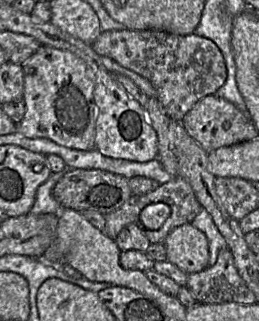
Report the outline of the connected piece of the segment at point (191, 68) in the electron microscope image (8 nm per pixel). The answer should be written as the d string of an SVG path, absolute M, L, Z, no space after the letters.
M161 30L102 31L90 44L100 56L108 57L147 79L170 119L183 120L196 102L215 93L227 79L227 69L218 46L195 33L177 35Z

